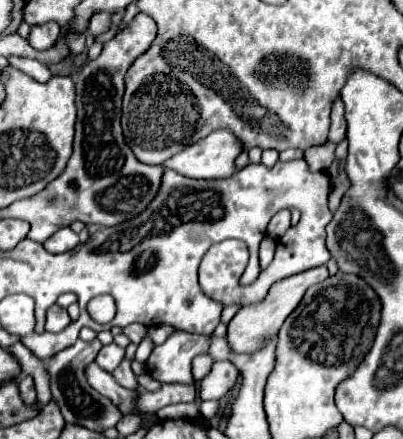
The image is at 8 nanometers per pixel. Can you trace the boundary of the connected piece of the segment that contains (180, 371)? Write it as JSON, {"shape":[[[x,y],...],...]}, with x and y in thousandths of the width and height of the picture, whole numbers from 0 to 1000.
{"shape":[[[434,752],[409,784],[385,788],[375,811],[365,815],[365,847],[400,875],[479,875],[479,852],[474,852],[474,825],[489,806],[504,806],[519,797],[519,765],[489,765],[489,761],[469,761],[469,756],[449,756]]]}

